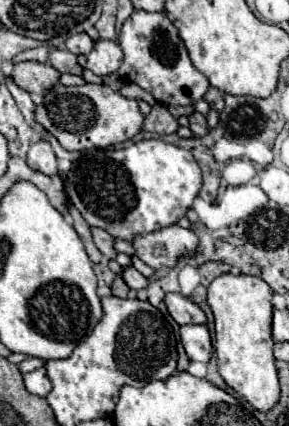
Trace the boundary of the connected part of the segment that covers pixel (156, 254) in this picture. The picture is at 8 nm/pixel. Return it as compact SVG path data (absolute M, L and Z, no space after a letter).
M170 225L150 235L140 235L132 245L136 247L136 255L152 269L172 269L180 257L196 253L198 237L192 229Z

